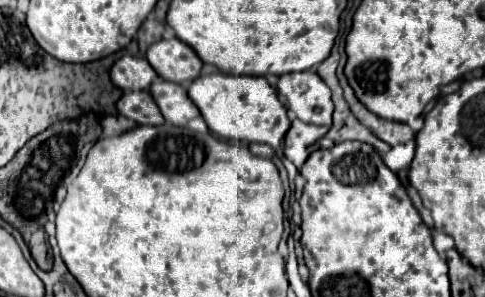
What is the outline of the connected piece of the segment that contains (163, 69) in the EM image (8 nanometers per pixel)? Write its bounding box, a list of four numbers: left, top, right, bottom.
[147,37,203,85]

